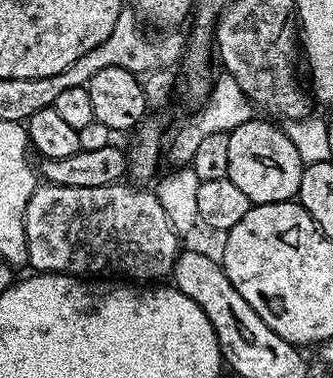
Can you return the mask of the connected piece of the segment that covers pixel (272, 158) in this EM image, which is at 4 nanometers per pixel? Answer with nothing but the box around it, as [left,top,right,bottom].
[227,119,303,205]

